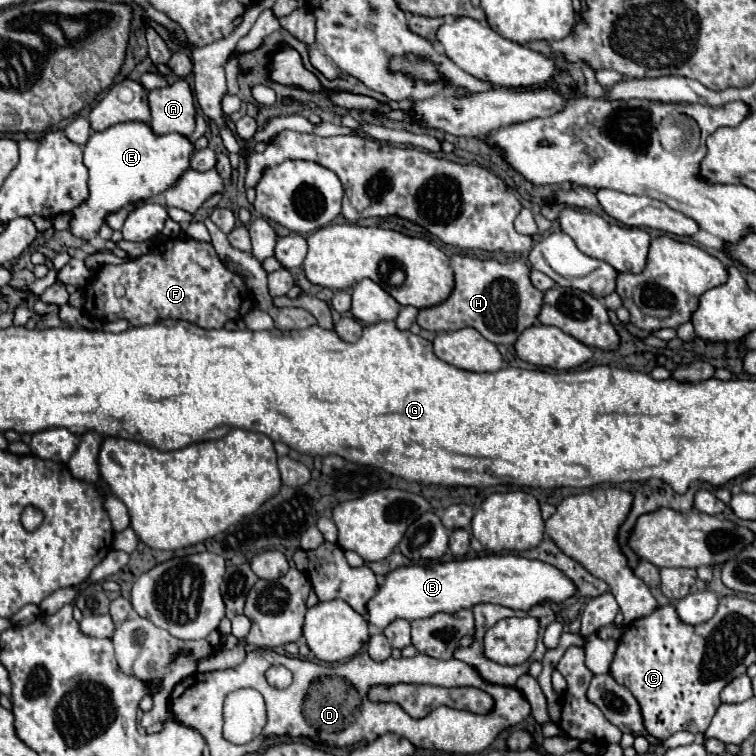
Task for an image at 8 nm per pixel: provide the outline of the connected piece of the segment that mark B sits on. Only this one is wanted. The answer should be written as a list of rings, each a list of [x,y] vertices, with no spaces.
[[[490,554],[482,558],[460,558],[450,562],[422,562],[402,566],[390,572],[378,594],[368,602],[368,620],[378,628],[386,628],[392,620],[418,620],[438,612],[454,614],[482,602],[500,604],[512,610],[530,610],[544,602],[564,602],[576,594],[576,584],[552,564],[530,560],[516,554]]]

